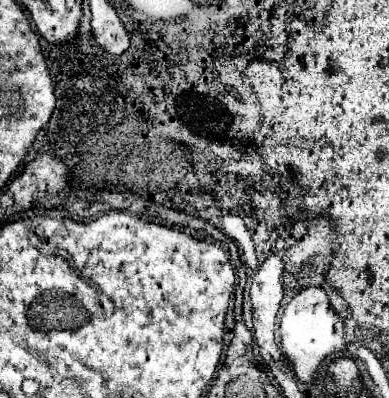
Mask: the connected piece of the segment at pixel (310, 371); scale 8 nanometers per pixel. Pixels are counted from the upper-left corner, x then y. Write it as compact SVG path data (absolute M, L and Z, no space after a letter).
M309 286L309 288L303 288L297 296L293 296L293 300L285 306L283 316L281 316L283 354L287 356L295 376L301 382L313 382L315 380L315 368L321 368L321 332L339 332L339 336L335 336L335 338L341 342L341 346L347 346L343 322L333 312L325 290Z

